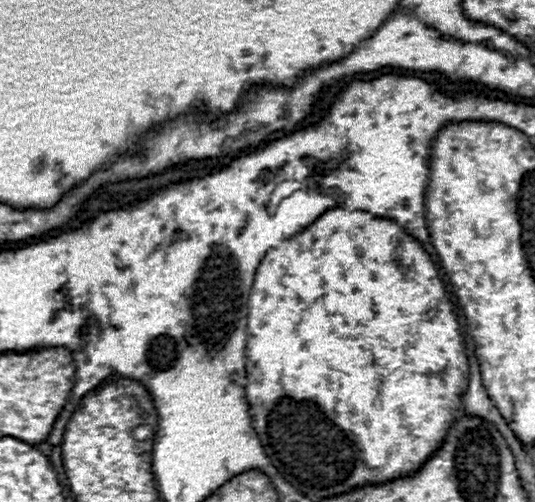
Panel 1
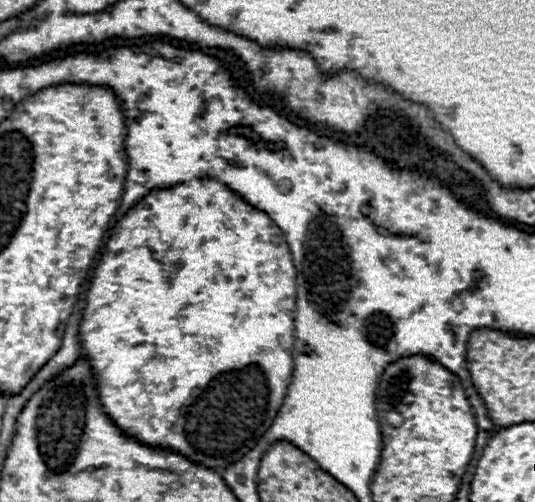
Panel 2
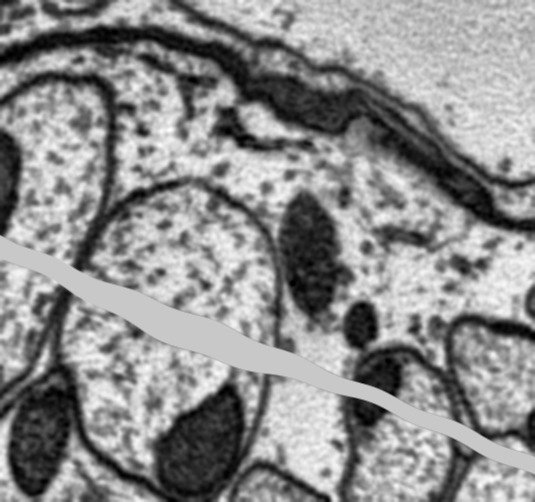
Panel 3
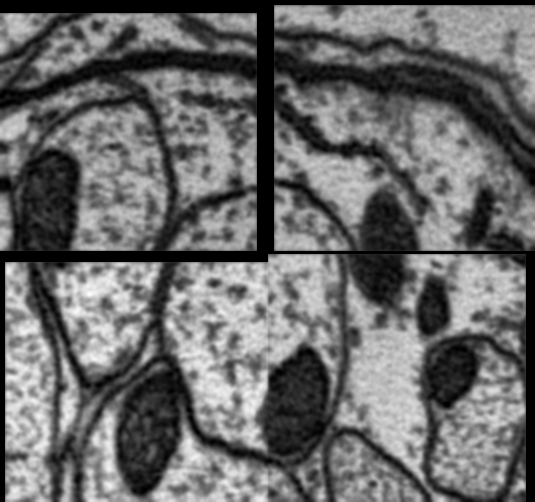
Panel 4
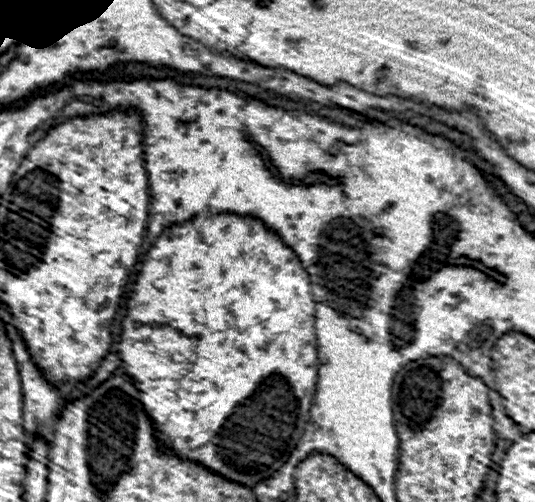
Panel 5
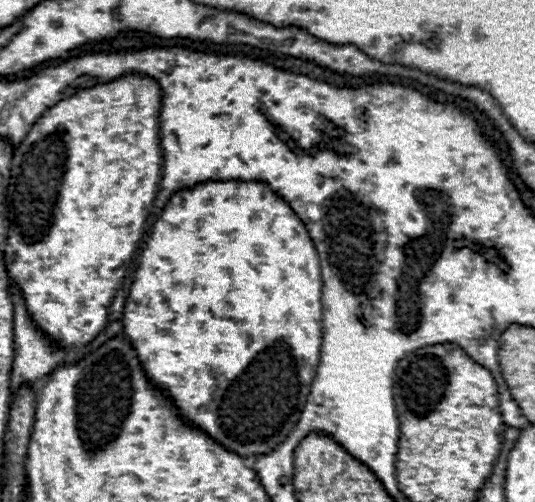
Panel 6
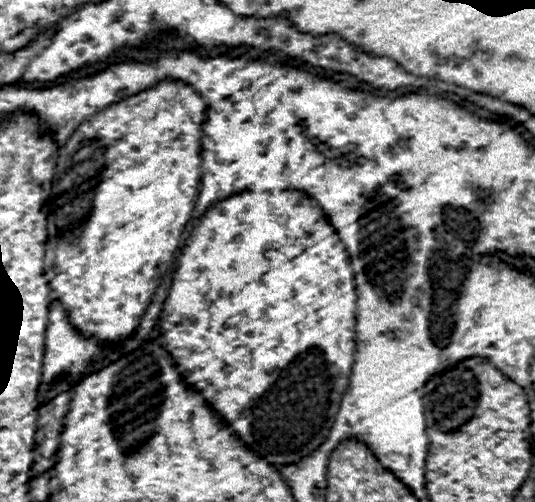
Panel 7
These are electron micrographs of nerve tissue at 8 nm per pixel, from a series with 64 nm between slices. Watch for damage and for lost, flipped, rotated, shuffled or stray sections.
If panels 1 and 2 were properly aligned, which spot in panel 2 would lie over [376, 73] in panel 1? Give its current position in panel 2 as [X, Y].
[175, 48]

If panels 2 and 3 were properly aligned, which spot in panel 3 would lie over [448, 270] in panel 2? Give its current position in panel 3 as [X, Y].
[431, 267]

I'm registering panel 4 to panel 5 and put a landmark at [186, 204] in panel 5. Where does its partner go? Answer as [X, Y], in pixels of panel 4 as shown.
[214, 178]

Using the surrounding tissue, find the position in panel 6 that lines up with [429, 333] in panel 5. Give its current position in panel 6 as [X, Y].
[433, 327]

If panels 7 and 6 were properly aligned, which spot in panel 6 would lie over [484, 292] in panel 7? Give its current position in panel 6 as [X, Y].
[450, 270]

